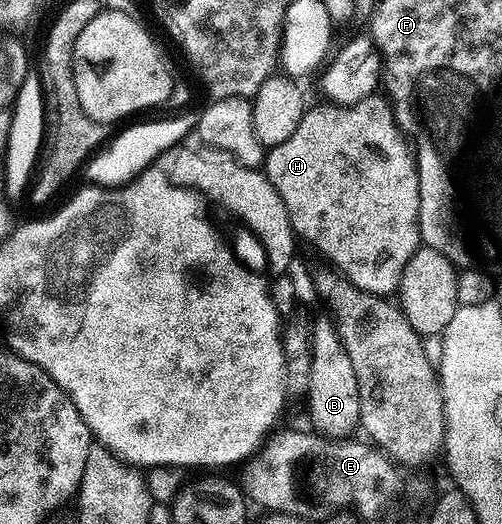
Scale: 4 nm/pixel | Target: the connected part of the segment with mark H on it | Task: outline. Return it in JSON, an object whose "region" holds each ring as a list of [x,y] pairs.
{"region":[[[377,97],[363,98],[353,106],[324,104],[325,106],[317,106],[314,110],[313,107],[306,109],[305,115],[299,120],[299,128],[295,128],[295,132],[291,132],[291,137],[288,140],[283,140],[283,144],[268,147],[267,153],[264,155],[263,173],[271,180],[275,192],[279,192],[279,200],[283,200],[283,204],[287,208],[287,216],[293,225],[294,235],[300,241],[302,238],[303,241],[310,242],[319,253],[326,254],[334,262],[330,263],[359,288],[372,294],[389,296],[392,295],[392,290],[394,293],[400,287],[401,273],[407,260],[411,260],[411,256],[422,245],[421,229],[417,223],[419,180],[417,179],[414,151],[411,149],[406,135],[401,133],[401,127],[398,126],[397,119],[393,116],[392,105],[384,97],[381,97],[382,99]]]}

